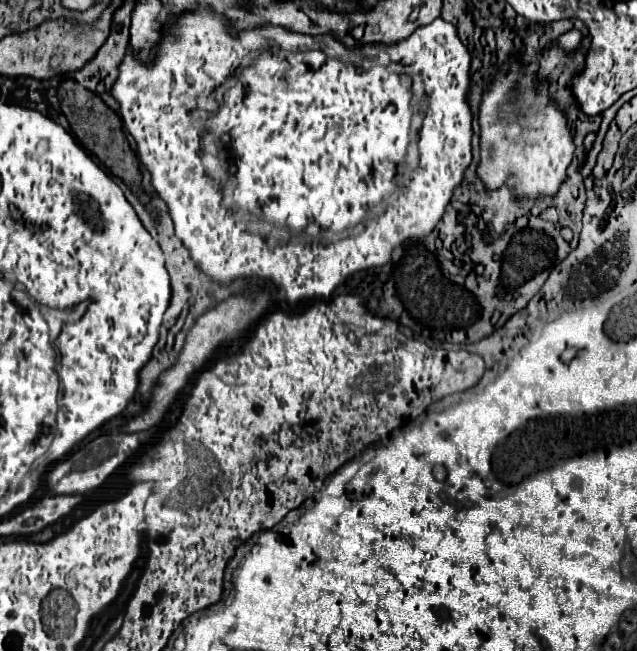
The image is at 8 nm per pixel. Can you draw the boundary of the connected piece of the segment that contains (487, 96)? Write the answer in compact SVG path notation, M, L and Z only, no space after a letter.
M511 55L509 62L502 65L498 72L500 74L492 82L492 86L484 90L478 112L480 124L480 166L476 170L478 178L484 182L486 190L498 190L502 186L508 186L512 190L514 200L554 198L562 182L566 180L566 170L576 150L574 136L566 124L568 122L566 113L558 109L556 100L548 94L548 80L544 80L542 84L538 82L537 62L526 66L518 62L516 55Z

